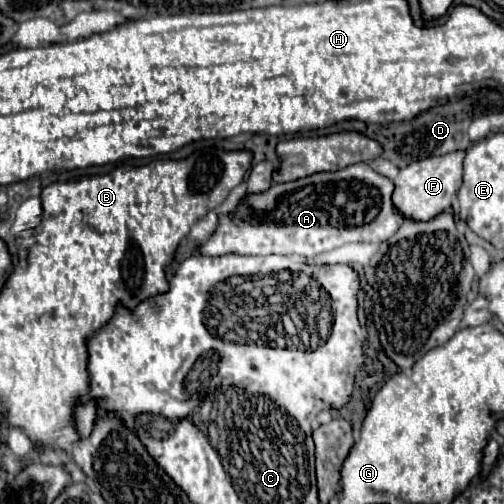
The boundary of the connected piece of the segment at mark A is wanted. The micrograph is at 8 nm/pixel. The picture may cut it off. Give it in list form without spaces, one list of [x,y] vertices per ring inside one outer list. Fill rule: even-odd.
[[[369,163],[349,165],[345,169],[333,173],[315,173],[303,179],[295,179],[289,183],[275,183],[263,193],[245,193],[237,205],[237,209],[229,215],[219,217],[217,229],[209,235],[205,243],[199,245],[201,255],[289,255],[301,253],[313,257],[323,251],[331,251],[345,243],[379,243],[393,237],[405,217],[395,209],[391,201],[395,185],[391,179],[377,173]]]

